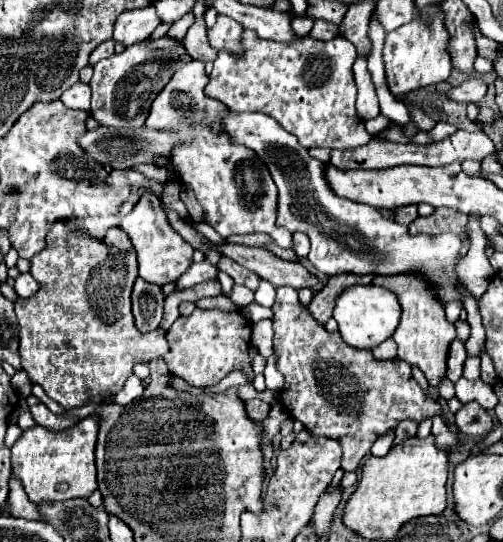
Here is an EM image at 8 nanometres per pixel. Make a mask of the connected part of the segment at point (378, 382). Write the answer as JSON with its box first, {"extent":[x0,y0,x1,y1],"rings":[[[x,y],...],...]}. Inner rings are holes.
{"extent":[271,286,443,470],"rings":[[[279,286],[271,310],[275,330],[273,354],[277,370],[285,376],[281,402],[311,434],[335,440],[349,436],[349,470],[355,470],[375,438],[397,426],[399,420],[411,418],[421,422],[443,412],[433,394],[423,394],[407,362],[399,362],[397,358],[377,360],[371,350],[347,346],[339,338],[339,332],[327,332],[321,322],[311,318],[307,306],[299,302],[295,288]]]}

